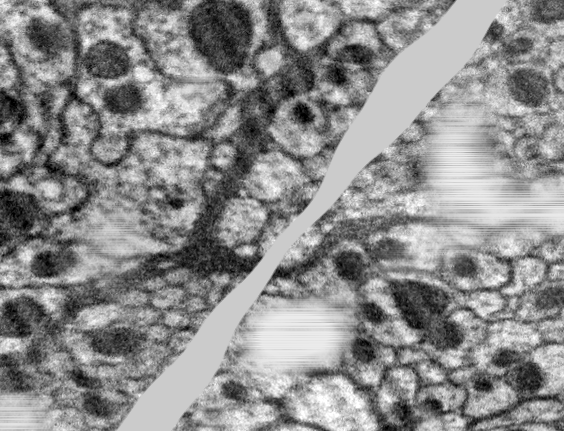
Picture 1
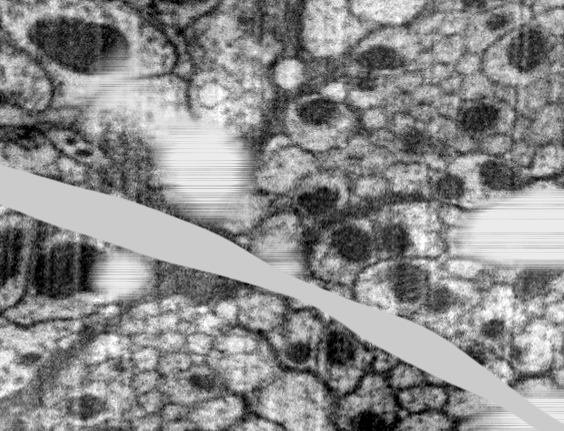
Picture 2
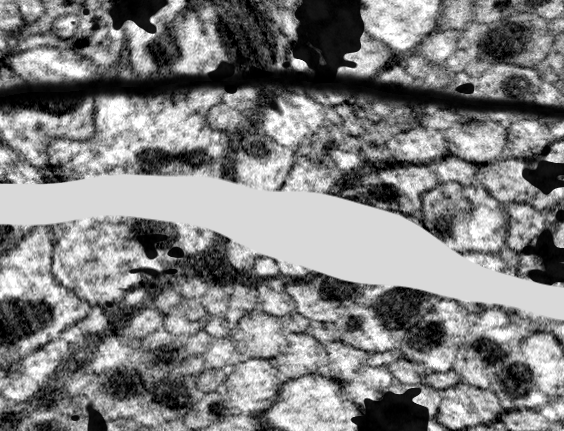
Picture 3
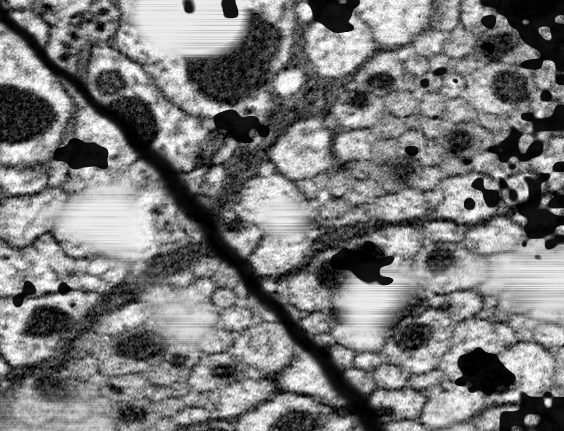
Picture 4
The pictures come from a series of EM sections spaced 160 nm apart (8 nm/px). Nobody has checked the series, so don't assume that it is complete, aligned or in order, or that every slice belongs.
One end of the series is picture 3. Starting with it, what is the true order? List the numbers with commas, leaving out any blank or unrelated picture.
3, 4, 1, 2

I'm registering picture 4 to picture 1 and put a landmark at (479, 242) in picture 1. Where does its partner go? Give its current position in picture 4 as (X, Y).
(455, 239)

